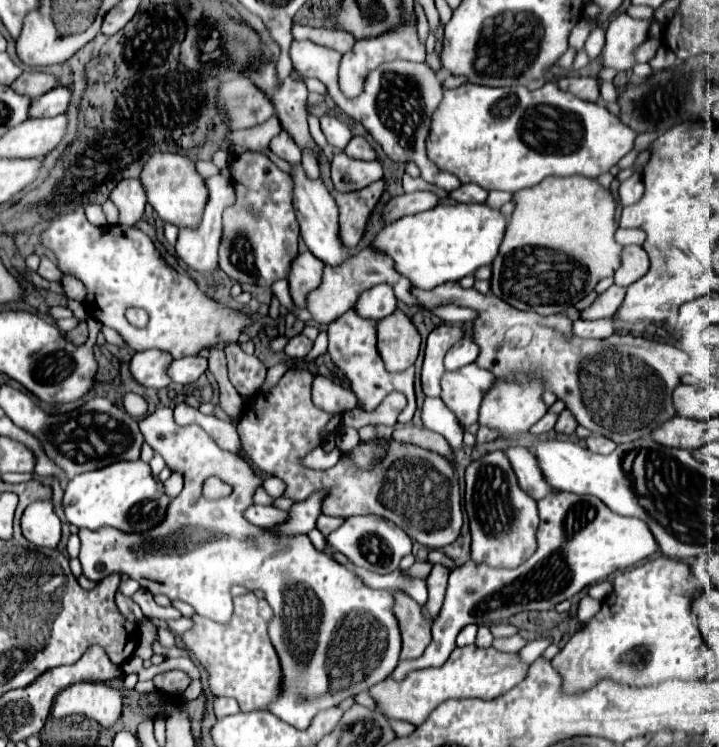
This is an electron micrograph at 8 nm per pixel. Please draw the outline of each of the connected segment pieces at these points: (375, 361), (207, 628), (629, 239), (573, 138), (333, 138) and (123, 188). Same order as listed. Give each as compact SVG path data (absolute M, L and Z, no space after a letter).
M351 307L347 313L343 313L337 321L331 321L327 325L329 333L329 355L335 361L335 365L345 373L345 377L351 381L351 389L355 391L359 403L363 405L365 411L375 411L381 401L391 393L391 391L401 391L407 397L405 409L399 413L397 421L399 423L409 423L415 413L415 393L413 393L413 367L409 367L403 373L387 373L383 367L383 361L377 350L377 321L357 317L357 311Z
M253 593L235 597L233 603L235 613L227 625L195 615L195 625L183 633L183 641L187 651L209 671L209 687L215 697L233 697L239 701L241 711L255 711L277 697L281 681L279 659L267 635L267 621L273 611L265 599L257 599Z
M617 229L615 235L621 245L643 245L647 237L643 229Z
M549 79L541 89L529 91L527 87L483 87L465 83L457 89L447 89L441 105L433 115L433 125L427 137L429 159L447 173L459 177L461 183L477 183L483 189L519 191L541 183L545 177L599 177L609 171L619 159L633 149L637 131L625 127L615 115L611 115L603 105L589 103L573 97L569 91L561 91L553 79Z
M321 117L321 131L333 147L345 149L345 145L353 139L353 131L341 123L337 117Z
M139 179L121 181L113 189L109 199L119 207L119 213L121 213L119 223L121 225L135 225L135 221L141 219L145 203L147 203L147 195L145 195L145 189Z

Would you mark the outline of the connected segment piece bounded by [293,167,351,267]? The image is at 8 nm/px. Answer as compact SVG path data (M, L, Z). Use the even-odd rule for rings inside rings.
M295 167L293 183L295 183L293 207L297 211L301 237L303 237L305 245L325 265L337 267L337 265L345 263L351 255L349 255L349 249L345 249L345 243L339 239L339 209L337 209L337 203L335 203L333 195L329 193L329 189L325 187L325 183L321 179L317 179L317 181L307 179L301 167Z

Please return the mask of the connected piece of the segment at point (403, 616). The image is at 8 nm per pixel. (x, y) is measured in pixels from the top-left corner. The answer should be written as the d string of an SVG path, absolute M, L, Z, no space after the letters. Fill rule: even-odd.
M395 593L395 615L399 619L403 651L401 659L417 659L427 649L431 641L431 625L421 613L421 605L417 605L405 593Z

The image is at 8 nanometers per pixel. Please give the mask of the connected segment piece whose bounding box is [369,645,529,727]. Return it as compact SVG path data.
M469 645L463 649L455 649L449 661L441 667L429 667L409 673L409 677L401 683L393 679L385 679L369 689L371 697L377 701L385 717L399 719L417 725L423 725L425 719L437 705L447 699L495 699L525 679L529 663L525 663L517 653L499 653L497 649L479 649L477 645Z

